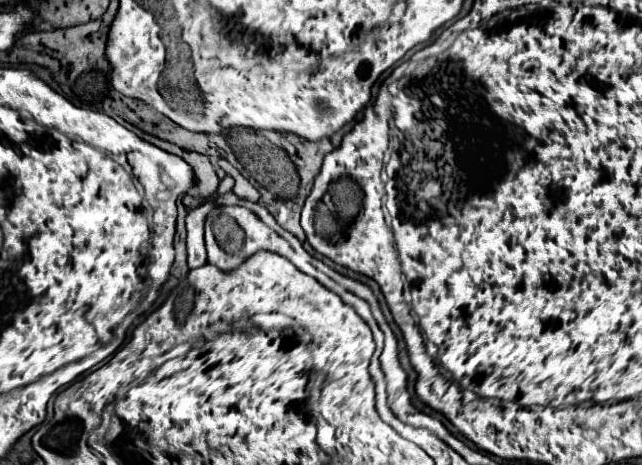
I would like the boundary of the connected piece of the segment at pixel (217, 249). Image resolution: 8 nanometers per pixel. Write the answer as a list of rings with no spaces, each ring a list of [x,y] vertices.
[[[241,207],[213,209],[205,221],[207,259],[221,271],[241,265]]]

